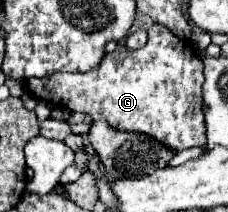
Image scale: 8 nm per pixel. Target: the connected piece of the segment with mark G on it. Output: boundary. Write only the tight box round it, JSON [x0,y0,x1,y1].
[26,24,206,152]

